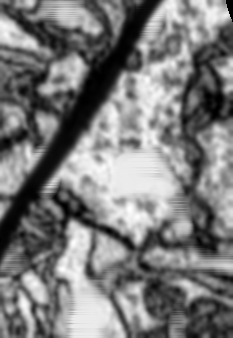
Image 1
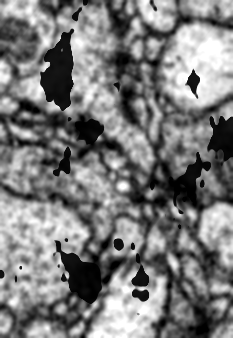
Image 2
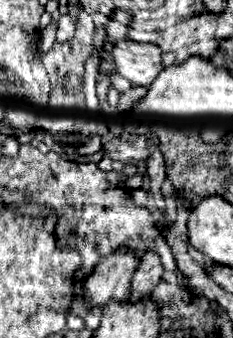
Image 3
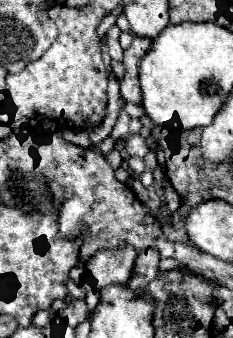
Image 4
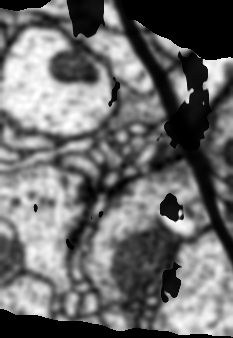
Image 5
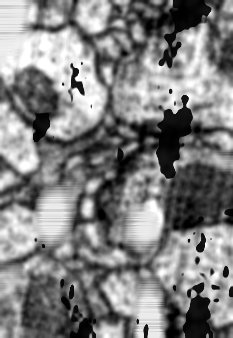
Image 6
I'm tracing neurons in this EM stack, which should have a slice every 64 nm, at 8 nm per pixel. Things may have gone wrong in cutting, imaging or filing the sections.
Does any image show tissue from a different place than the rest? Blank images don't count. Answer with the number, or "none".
1

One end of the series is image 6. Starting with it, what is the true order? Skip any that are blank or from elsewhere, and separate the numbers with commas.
6, 5, 4, 3, 2

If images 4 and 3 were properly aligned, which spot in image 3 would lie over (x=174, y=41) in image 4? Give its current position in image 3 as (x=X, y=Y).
(x=162, y=89)

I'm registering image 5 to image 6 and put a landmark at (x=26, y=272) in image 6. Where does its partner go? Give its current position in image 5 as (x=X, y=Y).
(x=215, y=132)

